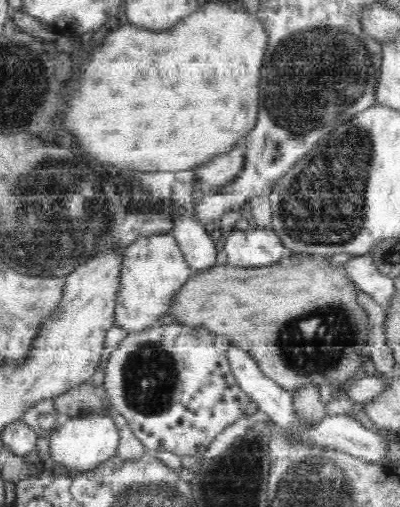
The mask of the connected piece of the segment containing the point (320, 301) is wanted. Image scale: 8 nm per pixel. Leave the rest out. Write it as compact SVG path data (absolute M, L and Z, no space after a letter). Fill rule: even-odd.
M288 256L284 257L281 261L275 262L273 265L260 266L260 268L245 269L244 267L225 265L215 265L208 270L202 270L202 272L193 273L190 276L189 281L186 282L181 288L180 295L176 298L176 304L166 314L172 315L176 319L176 323L182 323L182 325L191 327L206 327L206 329L214 331L216 334L224 335L229 344L234 347L242 347L246 351L252 353L252 357L256 359L262 372L274 382L280 384L280 386L291 393L301 392L306 384L322 384L322 382L339 382L342 380L349 380L350 376L355 376L354 372L360 370L360 366L363 366L362 360L367 354L368 348L368 314L364 312L364 307L356 301L356 290L360 289L356 286L356 283L350 279L350 275L346 273L344 265L332 266L330 260L318 260L318 256L312 258L312 256Z

